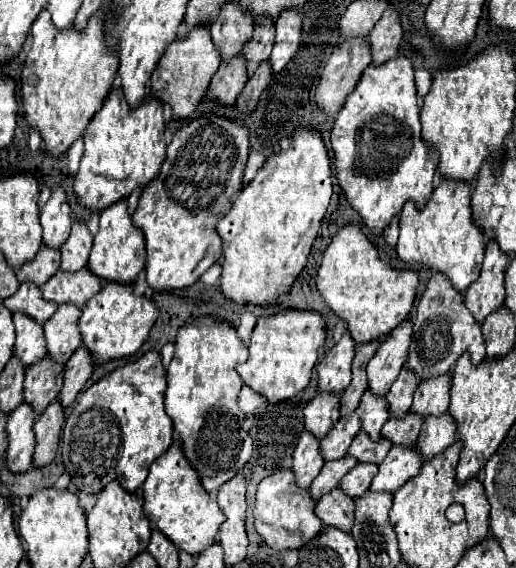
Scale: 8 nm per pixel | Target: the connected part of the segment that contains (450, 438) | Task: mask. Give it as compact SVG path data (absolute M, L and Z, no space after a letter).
M443 413L441 417L425 417L417 439L419 453L423 455L423 459L431 459L433 455L443 453L443 449L447 449L455 441L455 433L457 427L449 413Z

